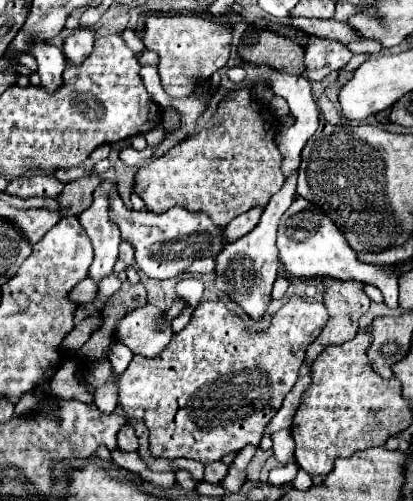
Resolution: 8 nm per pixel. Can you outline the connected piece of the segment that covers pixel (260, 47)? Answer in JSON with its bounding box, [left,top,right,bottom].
[236,25,304,75]

